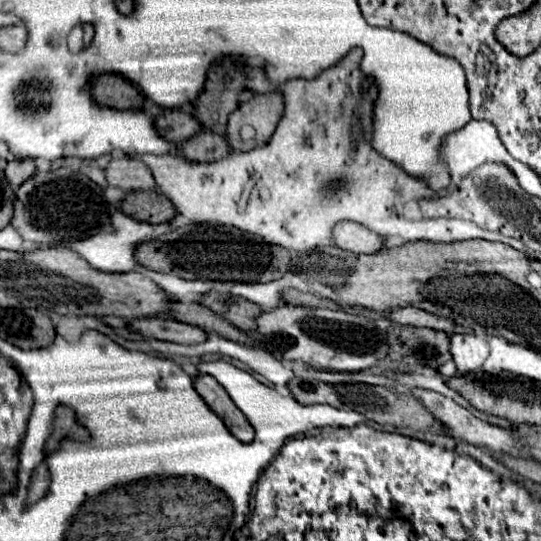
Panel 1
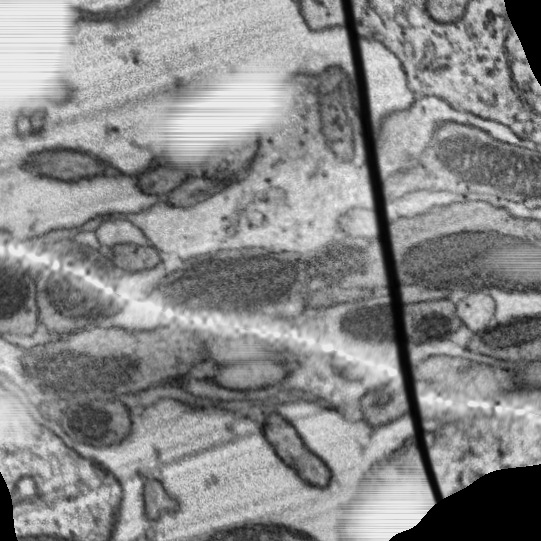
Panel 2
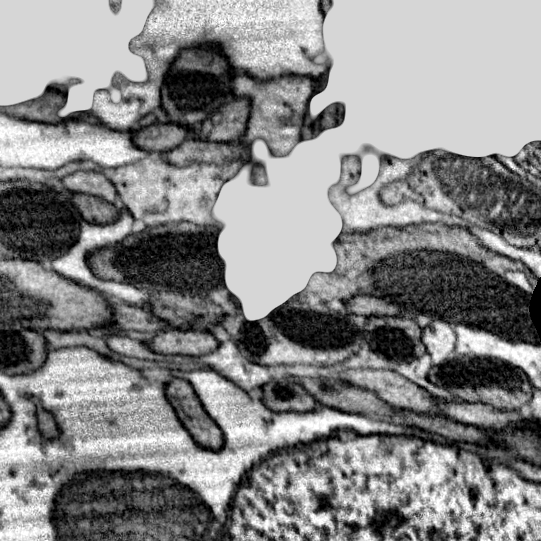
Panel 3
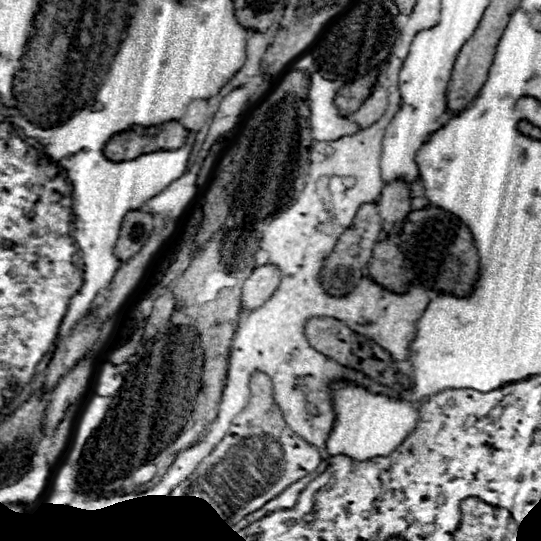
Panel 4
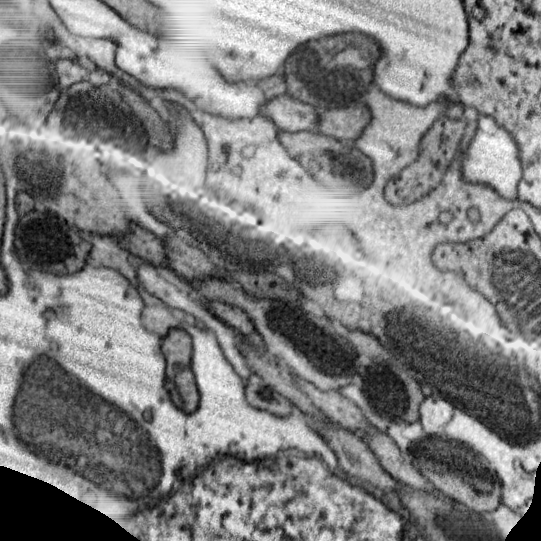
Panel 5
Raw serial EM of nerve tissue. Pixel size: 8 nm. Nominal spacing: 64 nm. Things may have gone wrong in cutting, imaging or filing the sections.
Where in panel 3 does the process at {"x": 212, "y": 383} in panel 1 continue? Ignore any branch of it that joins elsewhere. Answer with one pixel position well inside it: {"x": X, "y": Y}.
{"x": 182, "y": 396}

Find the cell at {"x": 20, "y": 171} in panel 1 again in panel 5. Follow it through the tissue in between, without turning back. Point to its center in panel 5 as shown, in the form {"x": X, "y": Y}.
{"x": 71, "y": 73}

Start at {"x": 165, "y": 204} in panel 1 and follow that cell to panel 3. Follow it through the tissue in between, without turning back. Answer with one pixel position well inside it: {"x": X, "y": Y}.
{"x": 96, "y": 211}

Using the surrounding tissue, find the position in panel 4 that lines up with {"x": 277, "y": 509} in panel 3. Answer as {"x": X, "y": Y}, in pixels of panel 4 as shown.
{"x": 22, "y": 189}

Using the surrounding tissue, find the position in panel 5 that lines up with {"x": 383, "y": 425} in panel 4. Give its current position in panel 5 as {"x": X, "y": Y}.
{"x": 492, "y": 146}

